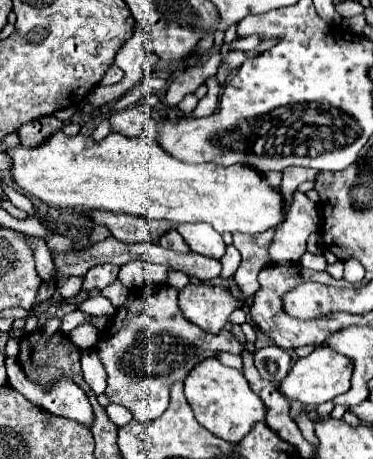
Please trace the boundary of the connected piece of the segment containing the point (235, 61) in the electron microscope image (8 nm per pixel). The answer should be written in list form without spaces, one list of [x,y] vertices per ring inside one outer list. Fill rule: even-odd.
[[[263,40],[257,48],[253,48],[253,50],[249,50],[249,52],[243,52],[243,50],[237,50],[237,48],[229,48],[227,58],[223,60],[223,64],[219,66],[219,70],[217,70],[217,74],[215,74],[215,78],[217,78],[219,86],[223,86],[223,84],[227,82],[227,76],[229,76],[229,72],[233,72],[233,68],[241,66],[247,58],[255,58],[255,56],[259,56],[261,52],[269,50],[269,48],[271,48],[271,46],[275,46],[275,44],[277,44],[277,42],[269,44],[269,40]]]

